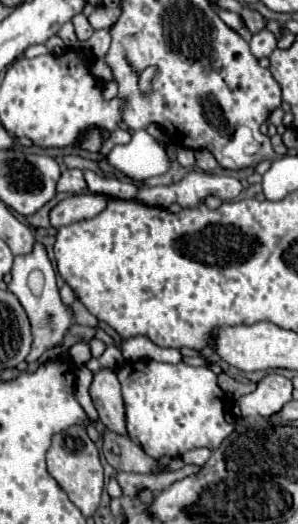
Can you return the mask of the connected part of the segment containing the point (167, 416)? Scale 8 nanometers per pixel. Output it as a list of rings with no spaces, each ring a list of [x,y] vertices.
[[[129,361],[119,371],[123,399],[127,407],[127,431],[153,459],[177,457],[189,449],[217,449],[221,441],[233,433],[233,425],[225,421],[225,393],[217,385],[217,375],[207,367],[191,367],[187,363]]]

